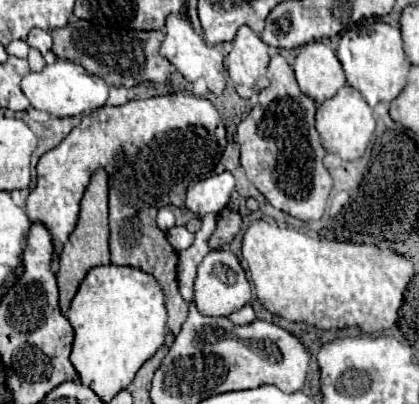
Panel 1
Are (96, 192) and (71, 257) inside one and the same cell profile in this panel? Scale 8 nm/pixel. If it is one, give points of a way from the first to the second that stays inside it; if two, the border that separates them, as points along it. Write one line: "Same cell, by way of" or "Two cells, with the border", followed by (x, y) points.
Same cell, by way of (84, 224)

